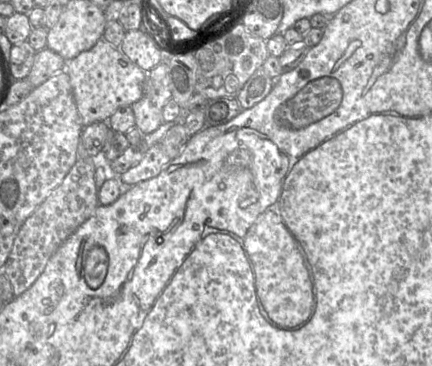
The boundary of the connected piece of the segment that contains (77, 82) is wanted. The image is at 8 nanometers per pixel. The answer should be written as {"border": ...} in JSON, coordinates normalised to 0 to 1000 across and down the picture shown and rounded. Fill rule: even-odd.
{"border":[[[238,104],[213,131],[153,167],[155,197],[169,246],[169,265],[192,350],[218,333],[248,333],[280,290],[303,290],[333,251],[338,197],[301,167],[278,137]]]}

